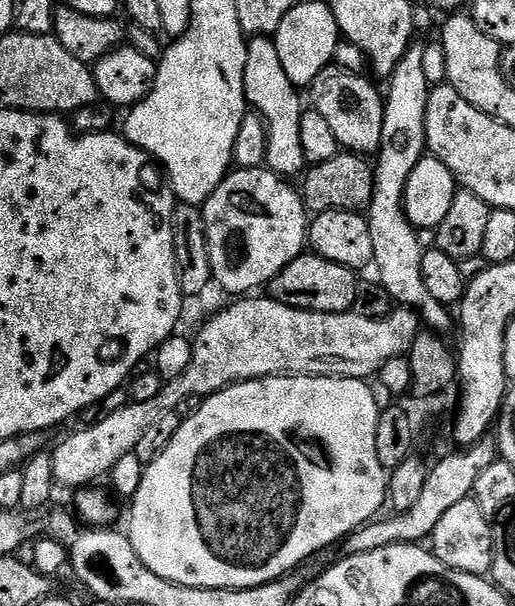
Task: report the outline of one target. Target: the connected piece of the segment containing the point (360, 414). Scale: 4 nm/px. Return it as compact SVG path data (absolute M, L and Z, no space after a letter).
M265 376L262 380L245 380L243 384L233 384L217 392L215 396L205 397L199 403L196 414L182 421L176 438L150 464L145 465L140 488L136 490L130 505L130 528L128 535L140 562L176 582L180 586L193 588L255 588L270 584L282 576L293 573L305 560L313 558L317 552L330 548L351 536L357 528L369 524L379 515L387 503L387 469L380 466L376 458L376 426L380 403L374 397L366 380L345 380L343 376Z

